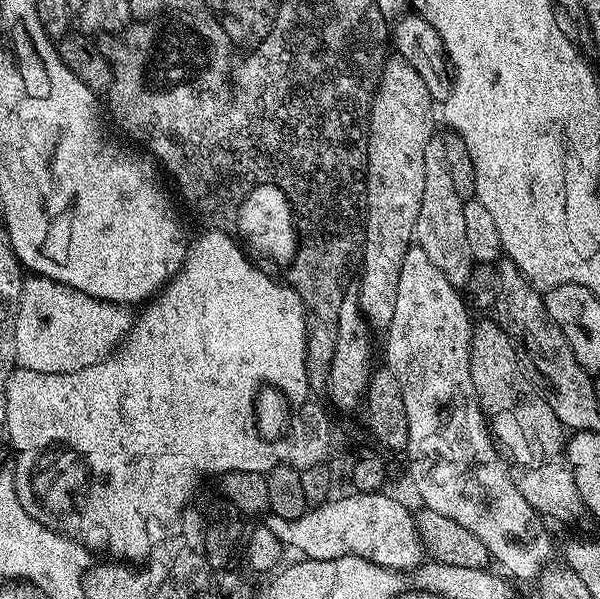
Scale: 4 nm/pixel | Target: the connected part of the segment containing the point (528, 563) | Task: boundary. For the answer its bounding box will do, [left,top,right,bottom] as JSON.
[385,246,551,581]

